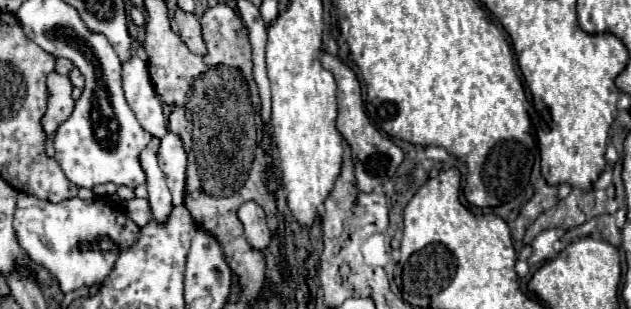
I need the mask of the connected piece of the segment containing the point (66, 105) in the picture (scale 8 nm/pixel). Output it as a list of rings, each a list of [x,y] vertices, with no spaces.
[[[51,71],[47,75],[47,89],[49,89],[49,107],[43,115],[43,129],[47,135],[51,135],[71,113],[75,99],[71,97],[73,85],[65,75],[59,75],[57,71]]]

